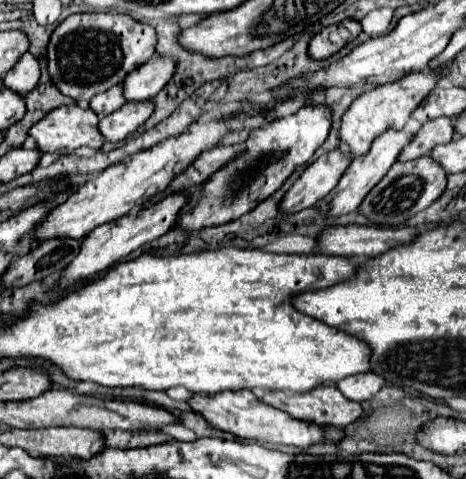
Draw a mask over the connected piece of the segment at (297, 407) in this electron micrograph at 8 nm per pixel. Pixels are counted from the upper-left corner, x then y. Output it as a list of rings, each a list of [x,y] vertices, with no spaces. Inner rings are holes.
[[[336,386],[314,388],[314,392],[266,392],[264,402],[288,412],[298,420],[310,420],[320,426],[346,428],[360,418],[362,406],[340,394]]]

